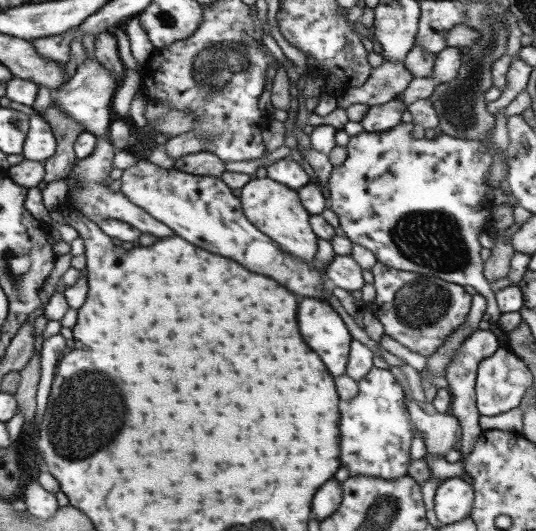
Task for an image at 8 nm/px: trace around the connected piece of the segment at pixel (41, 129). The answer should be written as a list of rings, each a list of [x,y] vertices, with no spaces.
[[[42,114],[30,115],[29,125],[22,155],[26,160],[44,162],[56,151],[55,135]]]

